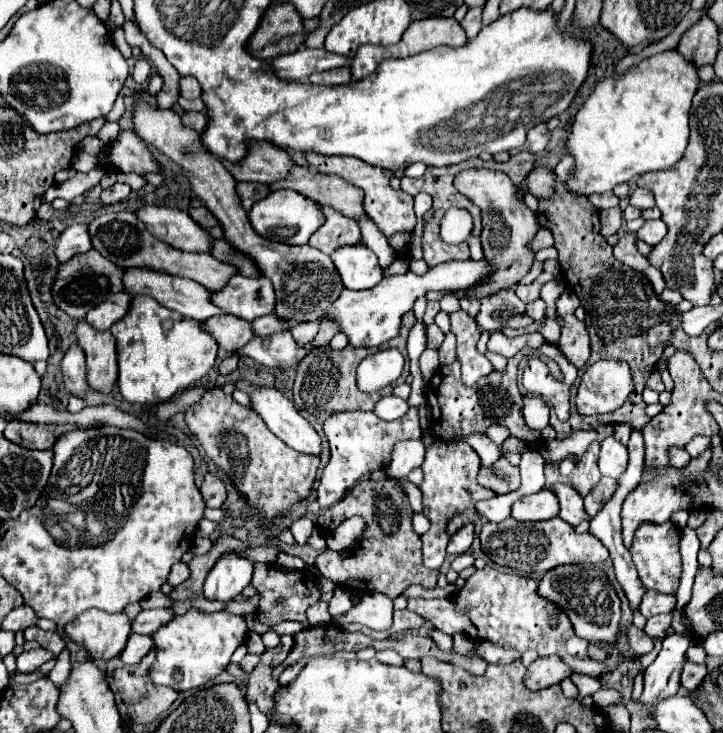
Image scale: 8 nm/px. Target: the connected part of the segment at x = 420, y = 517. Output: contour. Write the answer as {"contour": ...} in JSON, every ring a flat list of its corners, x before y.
{"contour":[[414,512,414,516,412,516,412,524,414,524,414,530,422,536,424,532,428,532,430,530,430,520,422,514,422,512]]}

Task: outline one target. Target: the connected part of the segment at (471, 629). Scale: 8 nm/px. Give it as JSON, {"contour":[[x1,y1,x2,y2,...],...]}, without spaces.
{"contour":[[490,566,474,572,466,586,456,594,456,598,446,600,408,600,408,610,416,612,432,626,446,634,464,632,472,638,490,640,502,648,514,648,518,652,536,650,540,656,560,656,574,672,598,676,598,662,590,660,586,654,586,640,572,632,572,624,560,608,536,594,536,580,517,573,506,573]]}

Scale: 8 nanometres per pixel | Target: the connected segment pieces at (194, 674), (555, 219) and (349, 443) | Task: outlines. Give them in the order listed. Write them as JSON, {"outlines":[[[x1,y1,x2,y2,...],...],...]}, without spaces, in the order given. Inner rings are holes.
{"outlines":[[[198,608,188,610,182,616,174,616,164,628,158,628,152,636,156,662,150,668,154,684,170,686,178,692,192,690,204,682,216,678,230,662,234,650,246,638,246,624,240,616,230,612,202,612]],[[556,182,556,192,552,198,548,200,542,200,538,204,538,218,542,218,542,226,550,228,554,238,556,238,556,250,558,250,558,262,560,262,560,268,566,276,566,286,576,292,576,296,580,298,580,304,584,306,586,310,586,326,588,326,588,332,590,332,590,338,592,338,592,362,600,360,600,358,620,358,624,362,628,362,630,370,632,370,632,382,634,382,634,392,632,396,628,396,628,400,624,402,624,406,612,414,606,414,606,416,584,416,580,412,576,412,575,398,577,394,578,386,581,382,581,376,585,373,582,369,578,371,577,379,572,385,570,390,571,410,570,418,566,422,560,422,556,418,556,414,552,412,550,414,550,426,556,430,558,438,566,438,568,434,572,434,574,430,592,430,596,428,598,424,602,422,608,422,608,424,620,424,620,422,626,422,630,424,634,430,642,430,644,424,650,420,646,414,644,414,644,400,642,400,642,390,644,390,644,380,654,372,658,360,662,358,662,350,656,348,650,348,646,344,646,332,650,326,658,324,658,316,662,316,664,311,668,311,669,308,664,308,664,302,658,298,658,294,654,292,650,280,646,280,646,276,642,272,636,272,634,268,628,268,626,264,620,264,612,254,610,254,610,244,604,240,600,233,600,214,598,214,598,208,594,208,588,198,584,196,572,196,572,192,566,192,564,184,562,182]],[[418,406,410,408,408,414,394,422,380,420,374,412,340,412,332,414,324,422,324,434,330,442,330,462,322,472,320,478,320,490,318,490,318,502,322,508,330,508,332,504,340,502,352,486,366,474,372,474,374,470,384,470,390,464,392,450,398,442,404,440,418,440,422,438,420,418,418,418]]]}

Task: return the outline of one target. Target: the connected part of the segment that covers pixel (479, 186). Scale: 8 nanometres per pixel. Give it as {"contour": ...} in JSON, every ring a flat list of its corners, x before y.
{"contour":[[470,168,462,170,456,176,456,190,464,194,468,200,482,208,482,250,484,260,492,260,496,264,496,272,492,272,492,280,484,280,480,288,472,288,472,292,450,292,454,298,468,296,472,300,480,300,480,296,490,296,492,292,500,292,500,288,516,286,534,264,534,250,530,250,530,242,540,230,536,214,526,208,526,204,518,202,518,192,506,172,488,170,488,168]]}

